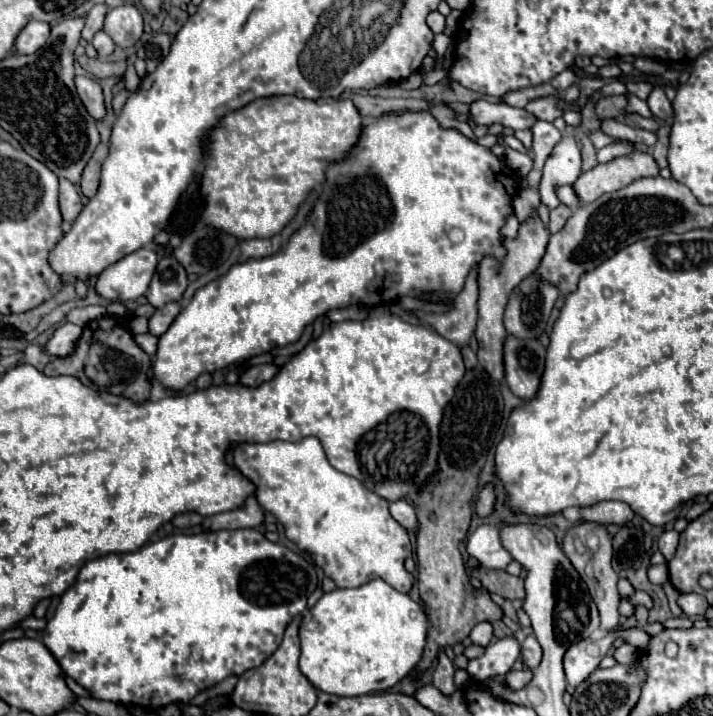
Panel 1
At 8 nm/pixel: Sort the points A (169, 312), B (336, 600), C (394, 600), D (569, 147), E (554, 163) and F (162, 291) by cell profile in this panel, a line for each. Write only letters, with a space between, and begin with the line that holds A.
A
B C
D E
F

